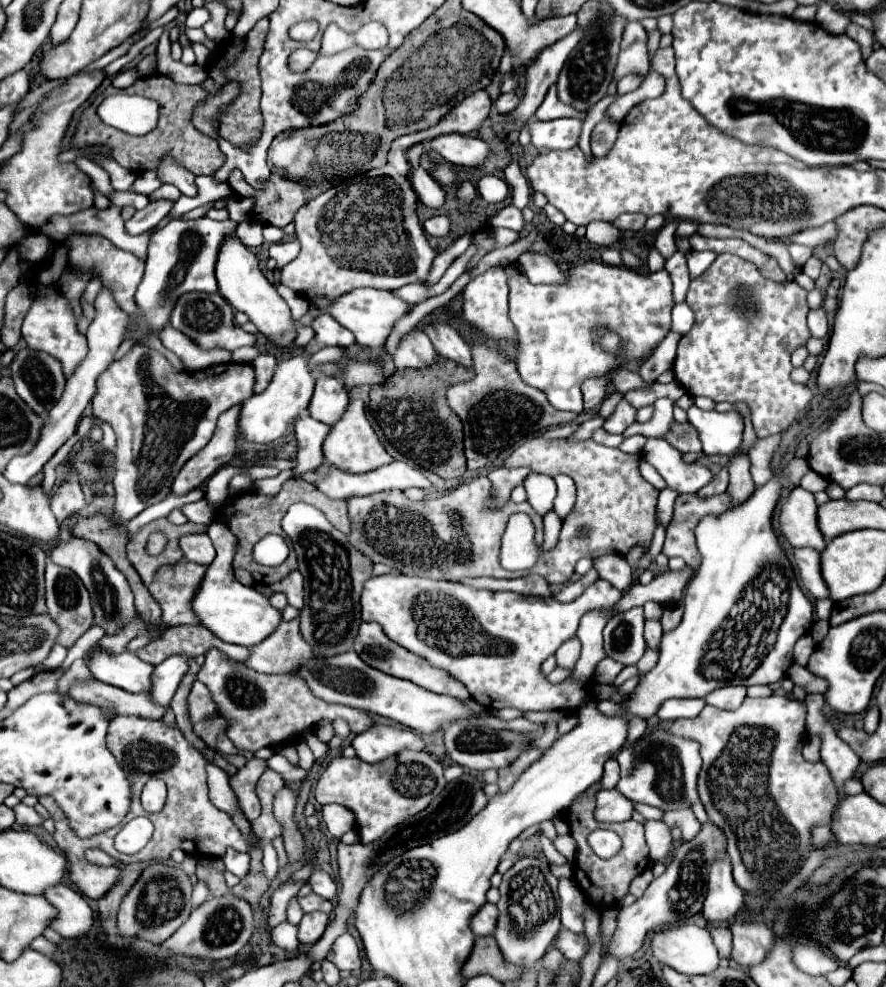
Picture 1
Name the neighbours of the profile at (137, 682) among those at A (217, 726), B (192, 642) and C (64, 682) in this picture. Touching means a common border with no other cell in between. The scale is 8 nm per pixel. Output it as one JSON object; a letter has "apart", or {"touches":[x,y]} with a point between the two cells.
{"A":"apart","B":{"touches":[144,660]},"C":{"touches":[89,670]}}

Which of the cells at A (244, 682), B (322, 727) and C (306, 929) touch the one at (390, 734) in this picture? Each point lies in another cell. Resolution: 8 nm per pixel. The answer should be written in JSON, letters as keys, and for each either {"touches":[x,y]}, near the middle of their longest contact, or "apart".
{"A":{"touches":[365,730]},"B":"apart","C":"apart"}

